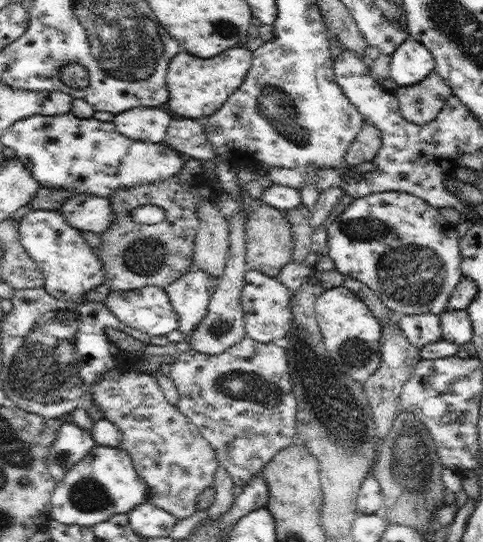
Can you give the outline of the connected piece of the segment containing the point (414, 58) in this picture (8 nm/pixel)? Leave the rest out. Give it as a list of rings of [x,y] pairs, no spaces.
[[[410,37],[396,48],[390,61],[389,77],[399,86],[422,81],[436,69],[434,57],[428,48]]]

